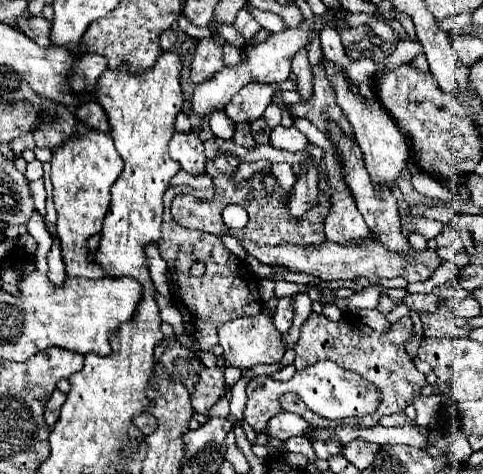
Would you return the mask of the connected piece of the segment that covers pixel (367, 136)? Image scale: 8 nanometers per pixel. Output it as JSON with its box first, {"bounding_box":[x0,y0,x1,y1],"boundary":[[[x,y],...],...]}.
{"bounding_box":[323,58,409,188],"boundary":[[[323,58],[323,66],[325,66],[325,72],[335,88],[335,94],[337,94],[337,104],[341,106],[341,110],[345,112],[345,116],[349,118],[351,126],[353,126],[353,134],[355,134],[355,140],[365,156],[365,164],[367,164],[367,170],[369,174],[373,176],[375,182],[379,184],[387,184],[389,188],[397,186],[397,176],[399,172],[405,170],[405,162],[409,158],[409,148],[405,144],[405,136],[399,134],[399,130],[395,128],[391,116],[387,116],[383,110],[381,110],[381,104],[379,102],[361,102],[355,94],[351,94],[351,90],[347,88],[347,82],[345,78],[339,74],[339,70],[327,62]]]}

